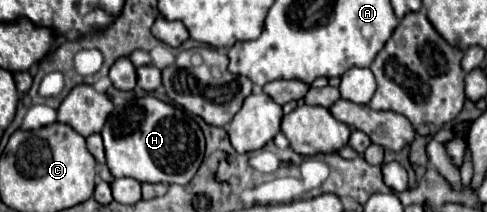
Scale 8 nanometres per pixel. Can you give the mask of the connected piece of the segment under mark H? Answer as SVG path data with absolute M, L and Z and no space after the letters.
M144 96L128 106L116 106L102 128L102 140L106 150L106 162L114 178L134 178L138 182L162 182L162 184L188 184L198 172L204 158L204 134L196 120L182 108L174 108L166 102L158 102L152 96Z

